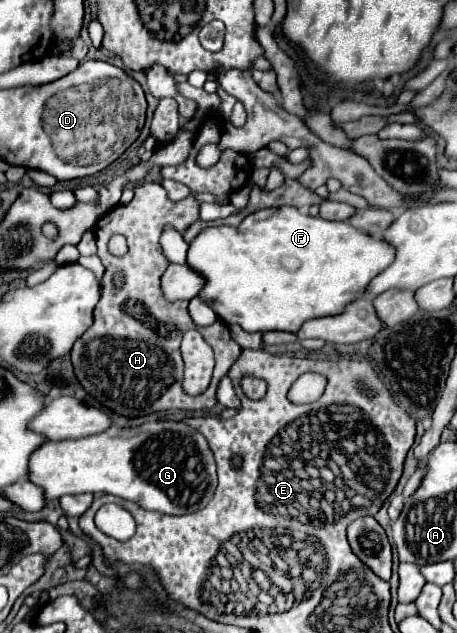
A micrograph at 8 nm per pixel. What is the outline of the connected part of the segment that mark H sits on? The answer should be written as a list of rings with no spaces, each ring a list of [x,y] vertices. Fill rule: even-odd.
[[[144,182],[134,186],[134,198],[130,204],[116,206],[96,222],[98,256],[106,268],[104,288],[94,310],[94,324],[80,340],[74,342],[70,358],[82,388],[102,406],[120,416],[136,418],[162,410],[196,412],[212,408],[216,404],[216,386],[220,378],[230,370],[242,352],[242,348],[230,338],[230,330],[220,320],[208,328],[198,328],[190,318],[178,318],[186,316],[184,304],[168,302],[160,292],[160,276],[168,266],[168,260],[162,256],[158,244],[160,232],[164,224],[172,224],[178,232],[184,232],[194,220],[198,220],[198,206],[200,202],[192,196],[172,202],[160,184]],[[114,234],[122,234],[128,240],[128,252],[124,256],[114,256],[108,250],[108,242]],[[114,272],[124,276],[122,286],[114,284]],[[190,328],[198,328],[198,332],[212,346],[216,358],[212,382],[200,396],[188,396],[182,392],[184,366],[178,354],[182,330]]]

